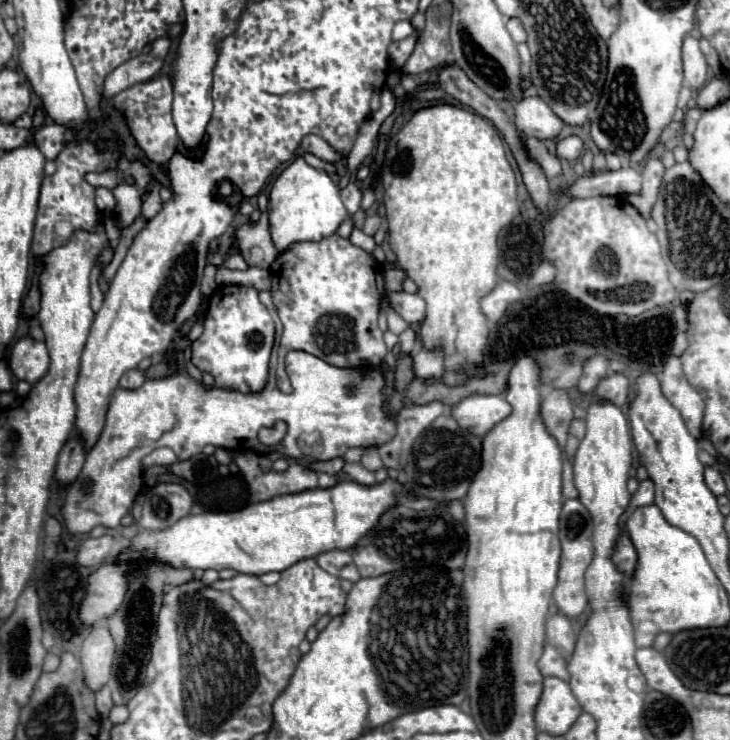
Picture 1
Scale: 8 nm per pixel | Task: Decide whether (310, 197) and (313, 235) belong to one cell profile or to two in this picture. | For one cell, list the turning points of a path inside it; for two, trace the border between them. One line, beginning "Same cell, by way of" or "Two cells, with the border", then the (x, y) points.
Same cell, by way of (310, 216)

